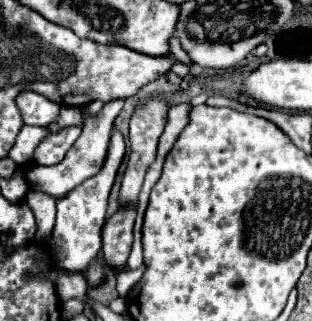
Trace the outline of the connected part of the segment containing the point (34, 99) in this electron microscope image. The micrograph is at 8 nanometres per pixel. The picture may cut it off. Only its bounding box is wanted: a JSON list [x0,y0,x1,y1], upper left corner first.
[16,90,60,128]

